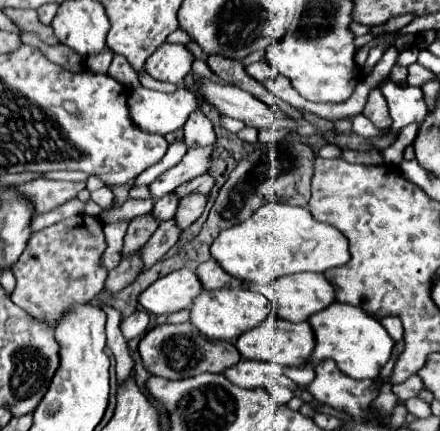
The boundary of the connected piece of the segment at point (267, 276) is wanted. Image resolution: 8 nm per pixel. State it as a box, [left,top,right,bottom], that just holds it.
[210,203,350,317]

